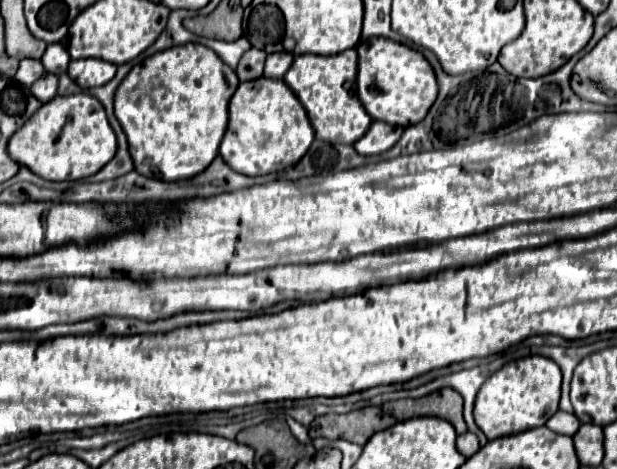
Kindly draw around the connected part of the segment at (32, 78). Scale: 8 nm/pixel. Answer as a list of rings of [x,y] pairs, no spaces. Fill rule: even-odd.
[[[24,58],[20,62],[20,68],[16,72],[16,80],[20,84],[26,84],[26,86],[32,86],[40,76],[44,76],[46,70],[42,66],[40,60],[34,60],[34,58]]]

